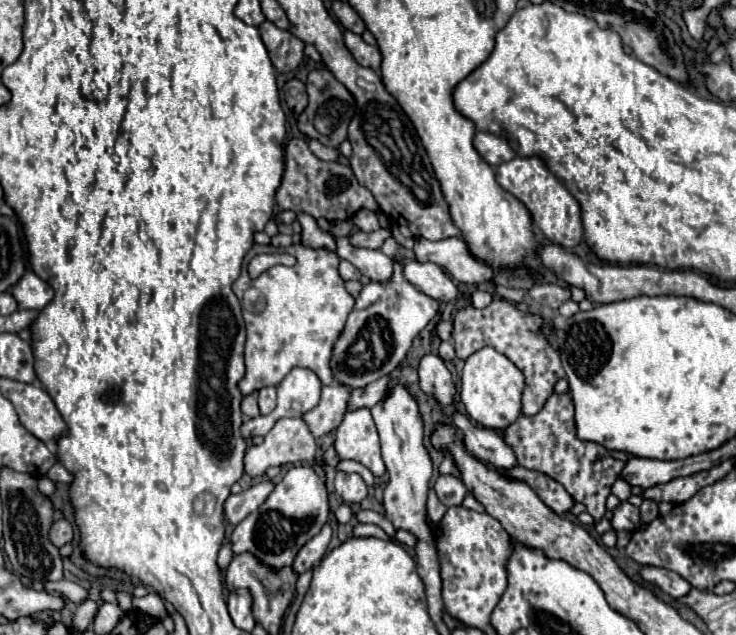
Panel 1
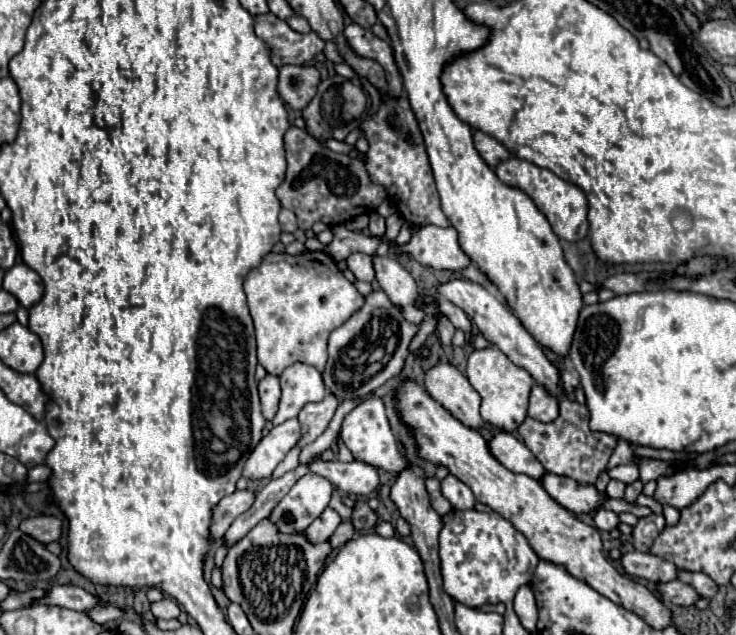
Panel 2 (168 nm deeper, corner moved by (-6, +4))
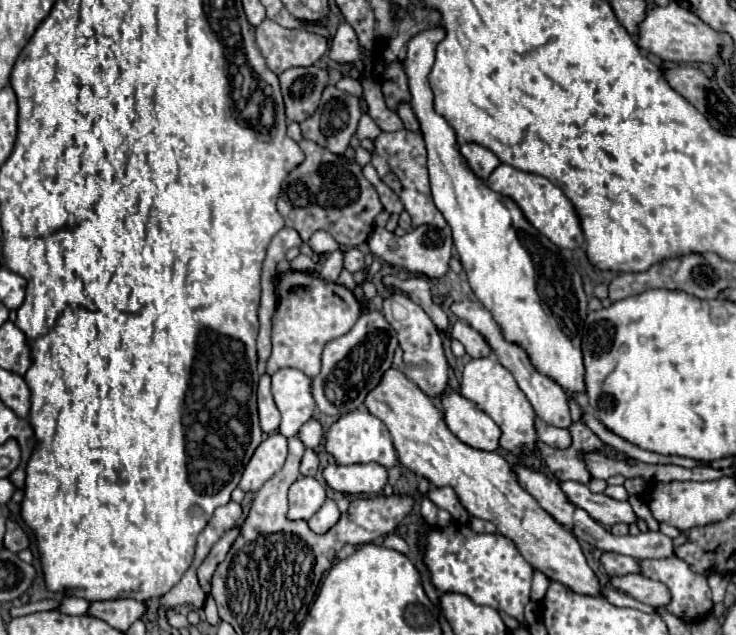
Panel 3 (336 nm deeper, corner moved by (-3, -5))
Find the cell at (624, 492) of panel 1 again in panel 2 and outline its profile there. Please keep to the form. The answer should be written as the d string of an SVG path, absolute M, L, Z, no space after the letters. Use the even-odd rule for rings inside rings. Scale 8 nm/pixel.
M627 463L627 465L617 465L613 469L609 469L609 477L615 481L621 481L625 485L631 485L639 479L639 467L635 463Z

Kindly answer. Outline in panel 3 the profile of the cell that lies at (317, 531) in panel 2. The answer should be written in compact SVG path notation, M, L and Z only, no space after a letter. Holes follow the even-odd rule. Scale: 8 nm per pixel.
M328 498L328 500L322 504L322 508L308 520L308 526L310 526L316 534L324 534L324 532L328 532L328 530L338 522L338 518L340 518L338 506L336 506L334 500Z

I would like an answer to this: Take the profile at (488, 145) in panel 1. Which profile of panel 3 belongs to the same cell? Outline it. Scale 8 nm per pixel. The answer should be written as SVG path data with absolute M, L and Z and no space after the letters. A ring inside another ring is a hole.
M462 144L460 146L460 154L464 156L468 168L480 178L480 180L486 180L494 168L500 164L500 160L484 146L480 144Z

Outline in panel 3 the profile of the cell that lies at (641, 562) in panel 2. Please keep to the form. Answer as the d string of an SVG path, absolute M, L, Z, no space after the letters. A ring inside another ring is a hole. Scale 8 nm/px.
M604 552L600 556L600 564L604 566L606 574L610 576L624 576L624 574L632 574L632 572L640 572L638 560L624 556L624 554L616 554L616 552Z

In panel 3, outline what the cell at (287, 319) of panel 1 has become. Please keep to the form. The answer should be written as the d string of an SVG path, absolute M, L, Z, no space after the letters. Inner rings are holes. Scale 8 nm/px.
M286 272L276 278L276 290L280 294L278 310L272 318L272 356L268 358L268 374L280 368L298 368L306 376L314 378L320 372L322 348L346 334L362 314L360 302L354 294L332 282L324 282L310 272Z

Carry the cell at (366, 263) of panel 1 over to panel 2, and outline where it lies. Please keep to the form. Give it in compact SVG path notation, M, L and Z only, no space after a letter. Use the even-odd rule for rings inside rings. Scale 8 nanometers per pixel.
M373 255L373 267L375 277L381 285L381 289L389 295L389 299L401 307L403 317L413 323L421 323L425 313L413 305L413 299L417 297L417 285L409 271L393 257L379 257Z

